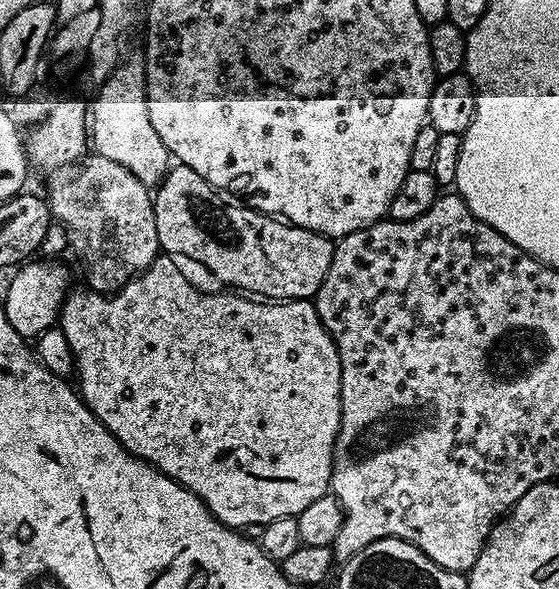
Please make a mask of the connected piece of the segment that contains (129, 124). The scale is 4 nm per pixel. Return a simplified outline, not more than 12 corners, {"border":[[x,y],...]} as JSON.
{"border":[[140,58],[120,62],[91,105],[94,152],[147,188],[171,168],[149,121]]}

